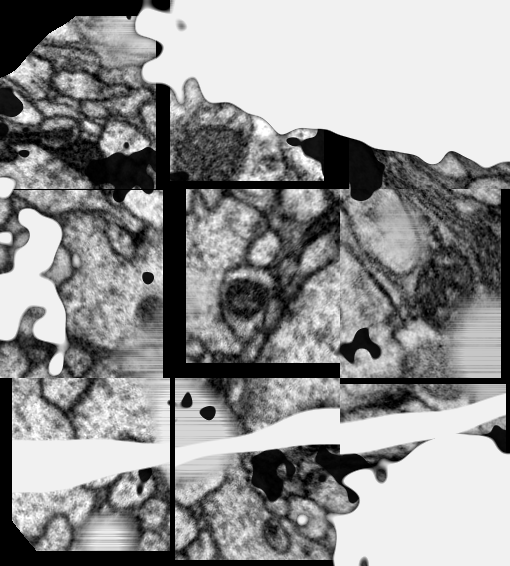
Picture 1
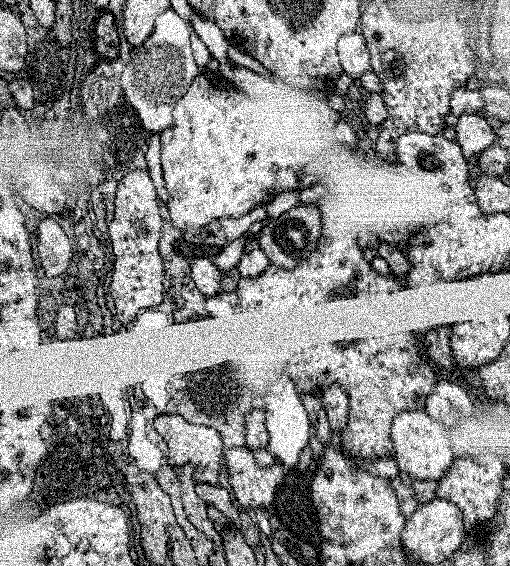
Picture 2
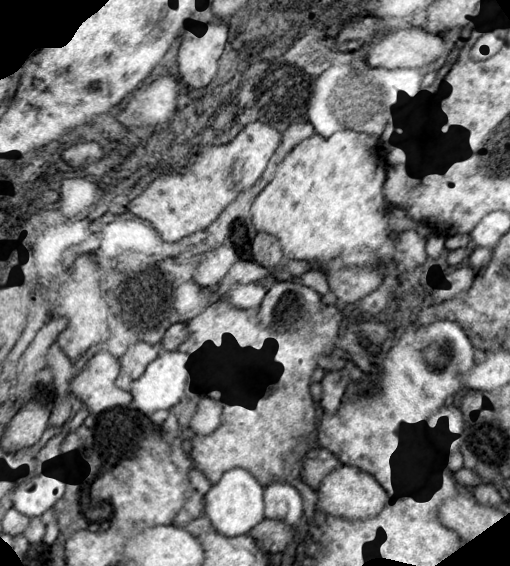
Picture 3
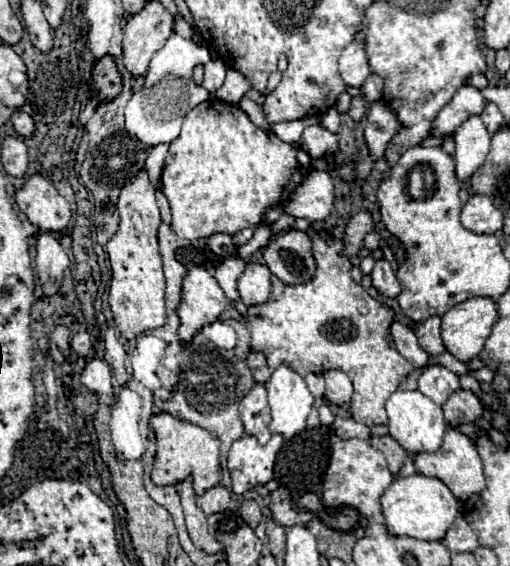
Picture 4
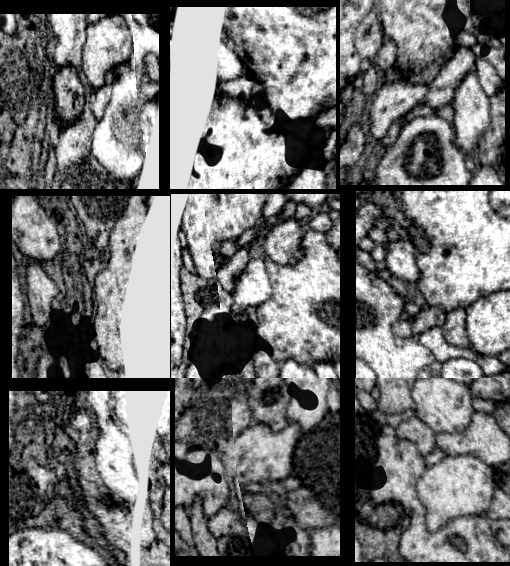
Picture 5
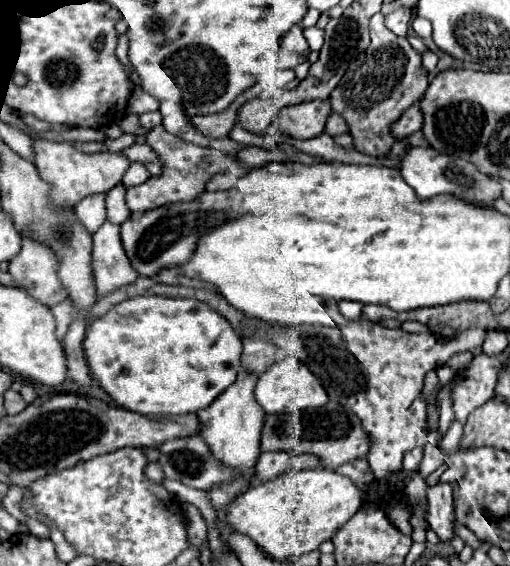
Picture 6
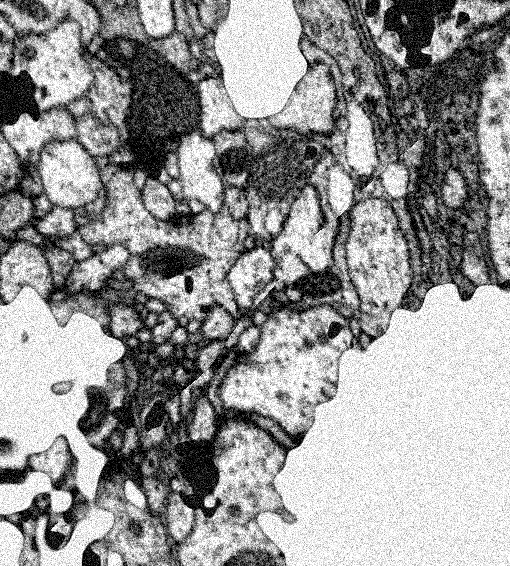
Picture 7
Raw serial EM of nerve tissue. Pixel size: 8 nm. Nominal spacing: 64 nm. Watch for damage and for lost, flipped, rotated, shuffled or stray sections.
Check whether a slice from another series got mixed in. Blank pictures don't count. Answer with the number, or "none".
6

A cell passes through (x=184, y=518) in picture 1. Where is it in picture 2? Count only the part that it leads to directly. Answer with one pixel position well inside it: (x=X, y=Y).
(x=474, y=132)

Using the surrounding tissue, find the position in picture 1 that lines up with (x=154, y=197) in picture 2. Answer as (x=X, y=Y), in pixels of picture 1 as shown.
(x=379, y=256)

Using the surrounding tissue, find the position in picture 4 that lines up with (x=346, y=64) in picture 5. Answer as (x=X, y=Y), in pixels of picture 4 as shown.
(x=327, y=85)

